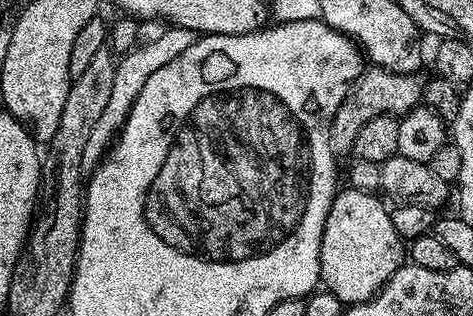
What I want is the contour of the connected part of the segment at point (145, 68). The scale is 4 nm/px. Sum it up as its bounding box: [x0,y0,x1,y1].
[81,26,196,172]

